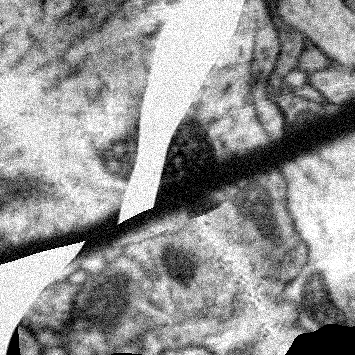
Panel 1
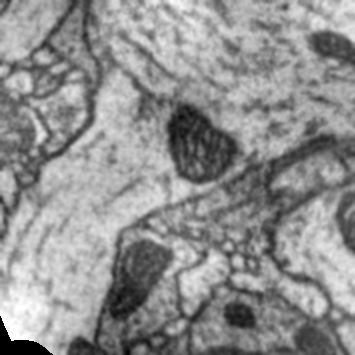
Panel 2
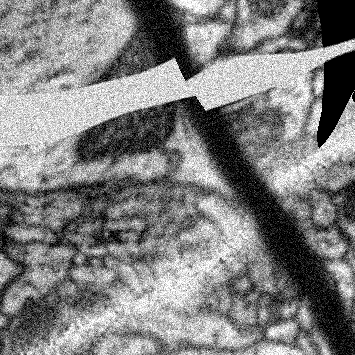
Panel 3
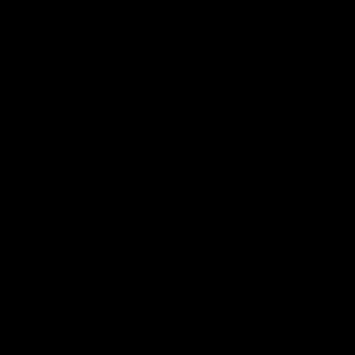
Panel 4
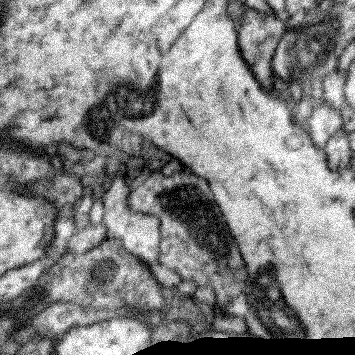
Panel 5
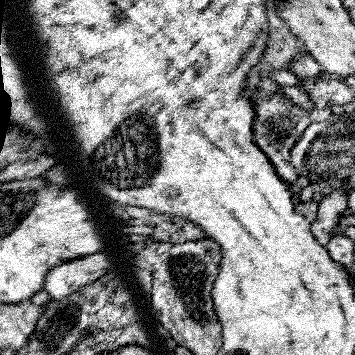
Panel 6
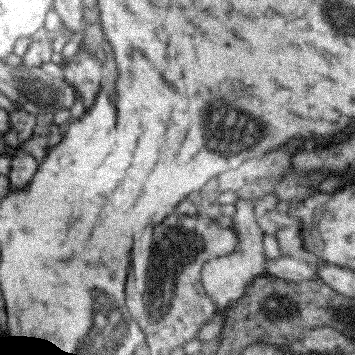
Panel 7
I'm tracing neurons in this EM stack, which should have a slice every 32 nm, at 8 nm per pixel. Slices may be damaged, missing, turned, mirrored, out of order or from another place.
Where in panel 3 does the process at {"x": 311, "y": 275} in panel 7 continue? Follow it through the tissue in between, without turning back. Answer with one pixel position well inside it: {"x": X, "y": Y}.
{"x": 81, "y": 275}

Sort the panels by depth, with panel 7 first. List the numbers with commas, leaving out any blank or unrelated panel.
7, 5, 2, 6, 1, 3

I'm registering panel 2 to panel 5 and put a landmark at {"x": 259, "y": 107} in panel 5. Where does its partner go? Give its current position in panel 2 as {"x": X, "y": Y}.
{"x": 64, "y": 162}

